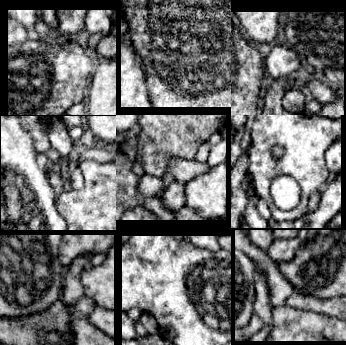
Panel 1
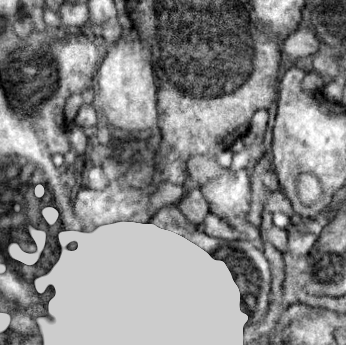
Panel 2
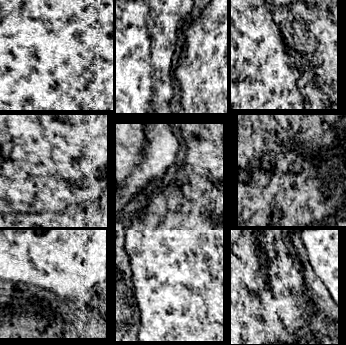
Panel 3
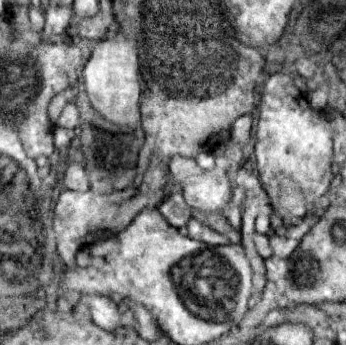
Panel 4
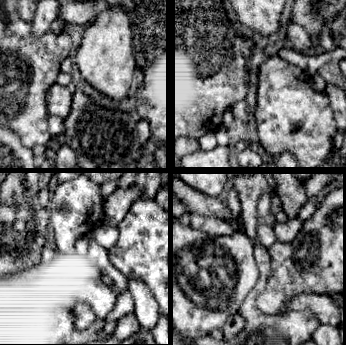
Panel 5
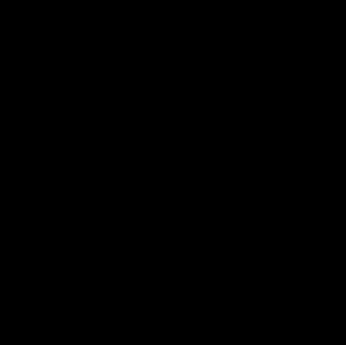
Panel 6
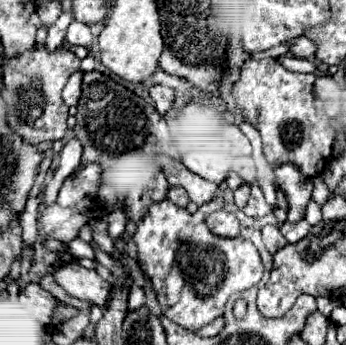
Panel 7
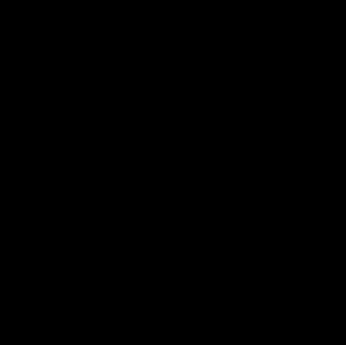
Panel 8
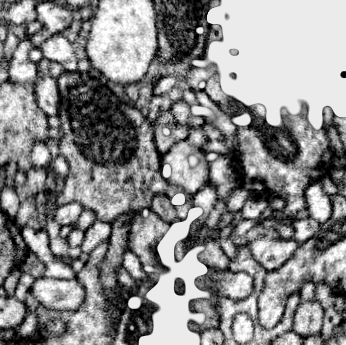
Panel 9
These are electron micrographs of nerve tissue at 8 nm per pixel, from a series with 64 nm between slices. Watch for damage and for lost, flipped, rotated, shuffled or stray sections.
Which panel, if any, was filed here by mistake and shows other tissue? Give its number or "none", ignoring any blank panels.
3

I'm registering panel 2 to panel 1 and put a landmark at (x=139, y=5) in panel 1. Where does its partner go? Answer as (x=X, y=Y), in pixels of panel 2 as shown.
(x=148, y=11)

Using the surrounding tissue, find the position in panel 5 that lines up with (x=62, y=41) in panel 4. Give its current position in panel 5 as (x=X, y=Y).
(x=54, y=28)

